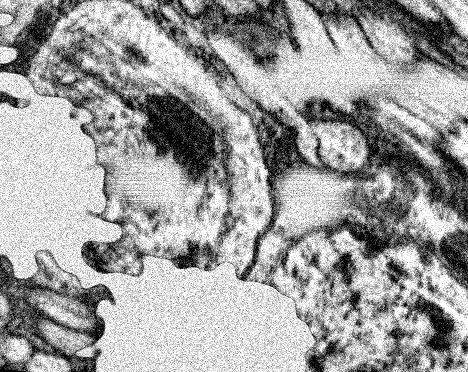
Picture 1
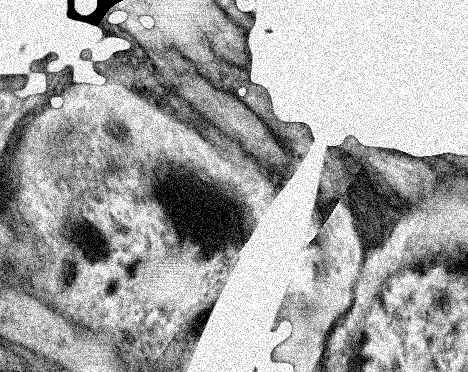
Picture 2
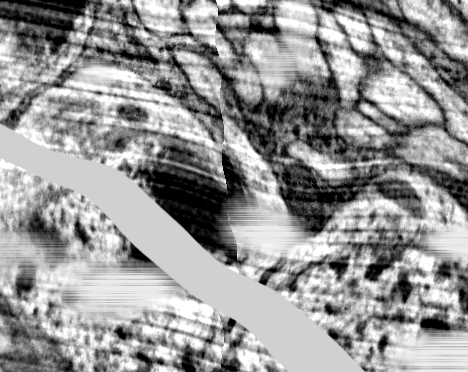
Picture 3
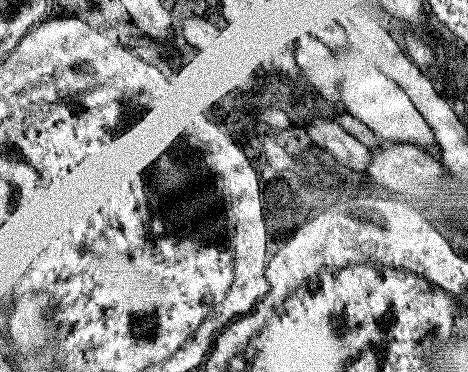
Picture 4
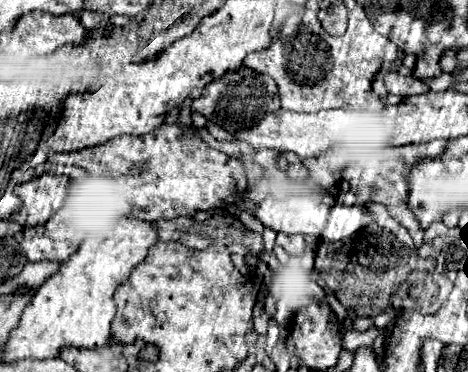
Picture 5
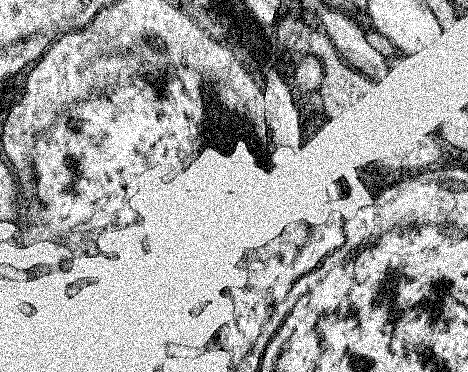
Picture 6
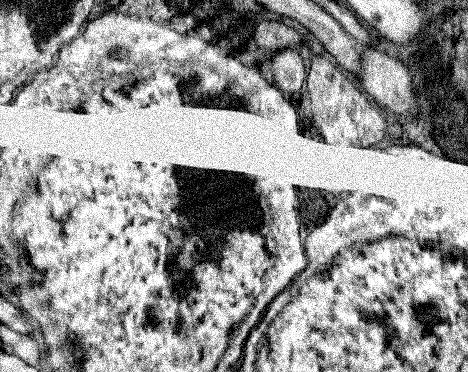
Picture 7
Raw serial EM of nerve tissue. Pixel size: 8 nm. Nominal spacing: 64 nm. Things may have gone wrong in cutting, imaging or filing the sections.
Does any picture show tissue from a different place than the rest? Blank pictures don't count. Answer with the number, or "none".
5

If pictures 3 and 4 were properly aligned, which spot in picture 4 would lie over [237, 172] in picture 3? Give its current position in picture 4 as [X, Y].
[219, 187]

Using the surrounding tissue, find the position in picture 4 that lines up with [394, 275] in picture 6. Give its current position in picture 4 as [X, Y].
[335, 326]

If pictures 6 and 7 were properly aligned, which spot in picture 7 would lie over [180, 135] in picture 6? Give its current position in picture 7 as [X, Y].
[148, 181]

